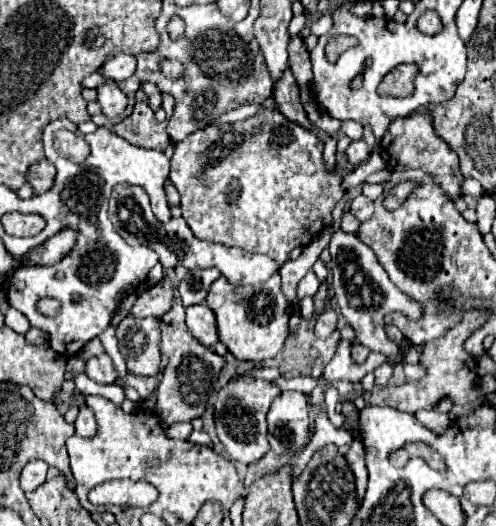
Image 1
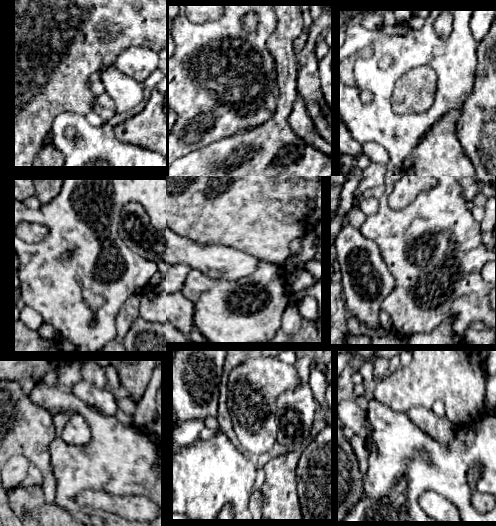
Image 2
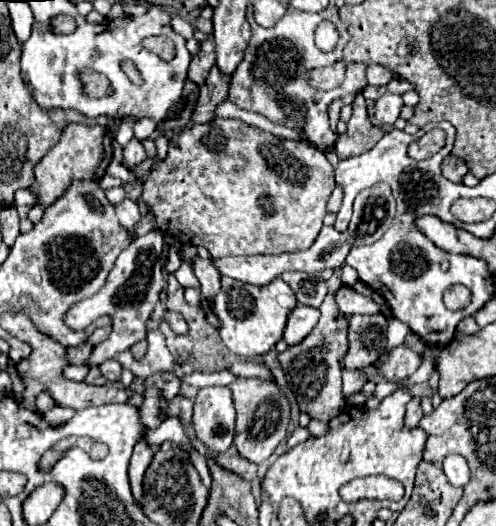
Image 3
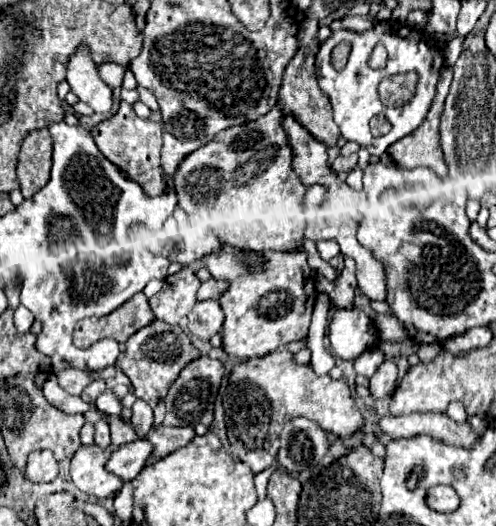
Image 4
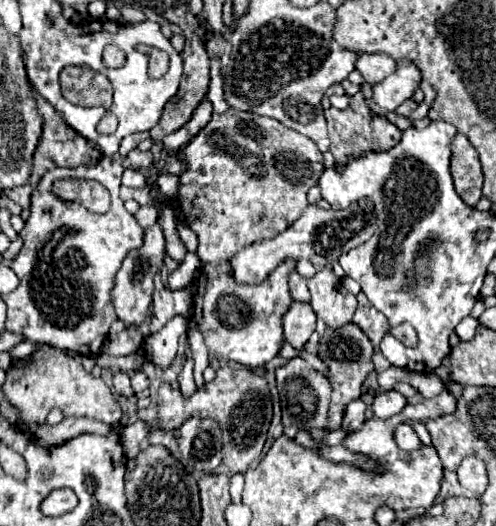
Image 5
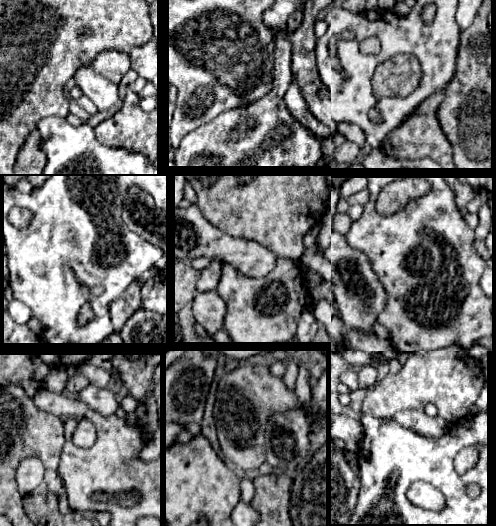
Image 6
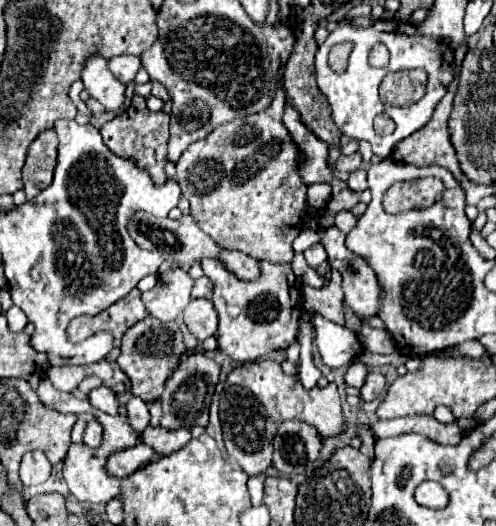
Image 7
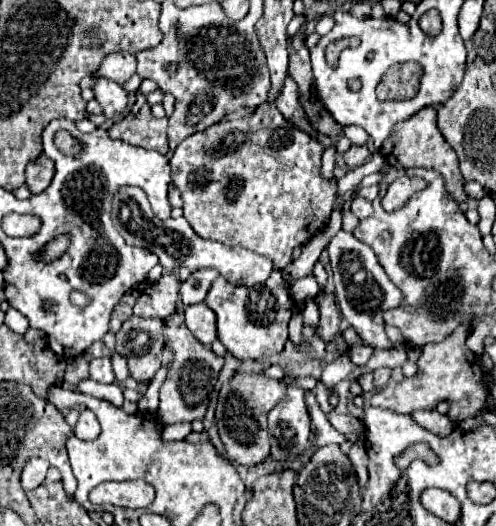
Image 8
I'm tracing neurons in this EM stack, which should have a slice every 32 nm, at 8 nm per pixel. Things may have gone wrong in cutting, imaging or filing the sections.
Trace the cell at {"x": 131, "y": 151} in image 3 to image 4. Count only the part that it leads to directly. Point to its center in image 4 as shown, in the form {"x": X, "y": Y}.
{"x": 342, "y": 165}

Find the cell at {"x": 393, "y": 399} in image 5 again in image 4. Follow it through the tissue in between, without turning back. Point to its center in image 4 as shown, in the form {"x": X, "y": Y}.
{"x": 107, "y": 403}

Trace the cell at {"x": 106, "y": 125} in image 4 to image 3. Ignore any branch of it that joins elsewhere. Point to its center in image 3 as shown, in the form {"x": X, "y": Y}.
{"x": 359, "y": 137}

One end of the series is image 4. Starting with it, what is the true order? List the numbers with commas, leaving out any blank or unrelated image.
4, 7, 5, 6, 2, 8, 1, 3

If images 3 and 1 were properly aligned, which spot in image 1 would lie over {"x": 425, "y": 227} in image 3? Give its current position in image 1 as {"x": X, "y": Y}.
{"x": 75, "y": 237}

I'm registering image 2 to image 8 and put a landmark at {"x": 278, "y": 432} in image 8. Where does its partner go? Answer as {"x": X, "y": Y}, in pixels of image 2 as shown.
{"x": 284, "y": 414}

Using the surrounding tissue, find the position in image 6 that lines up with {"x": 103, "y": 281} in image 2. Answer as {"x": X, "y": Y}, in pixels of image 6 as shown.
{"x": 99, "y": 269}

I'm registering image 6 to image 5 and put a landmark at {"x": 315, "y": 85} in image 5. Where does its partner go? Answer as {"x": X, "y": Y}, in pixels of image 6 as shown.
{"x": 181, "y": 76}

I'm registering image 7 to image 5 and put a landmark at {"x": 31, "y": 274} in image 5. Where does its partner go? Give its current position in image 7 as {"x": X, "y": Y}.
{"x": 469, "y": 273}

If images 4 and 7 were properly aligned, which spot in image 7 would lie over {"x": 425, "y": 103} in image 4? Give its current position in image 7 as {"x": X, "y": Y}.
{"x": 433, "y": 102}

